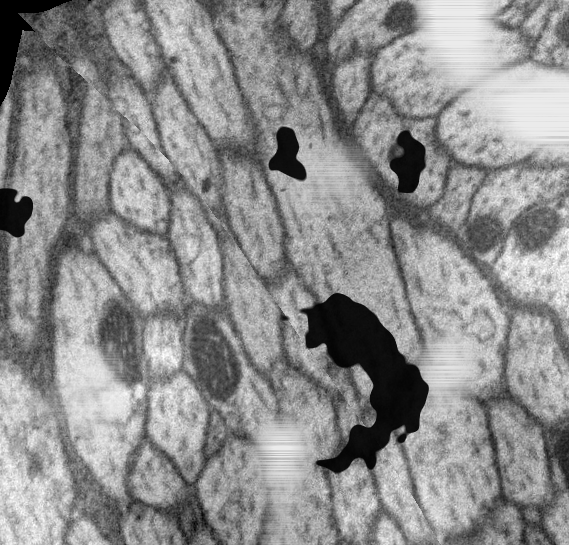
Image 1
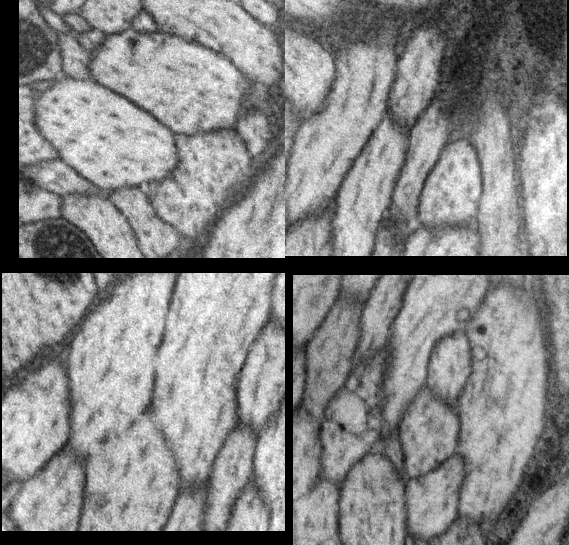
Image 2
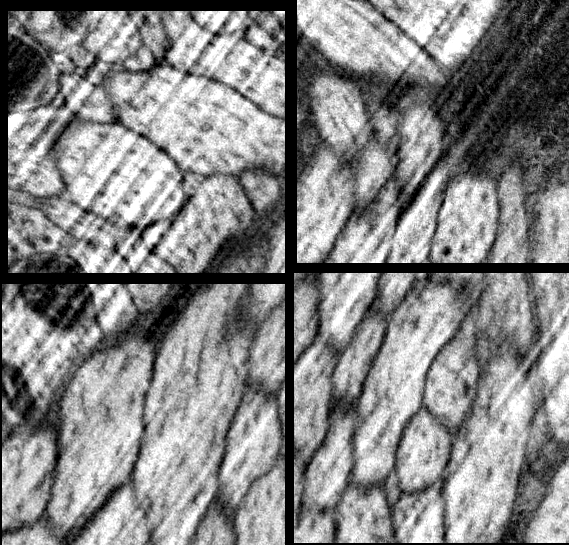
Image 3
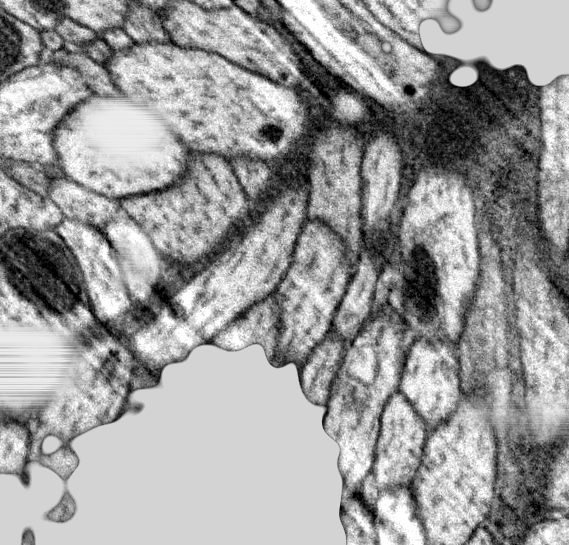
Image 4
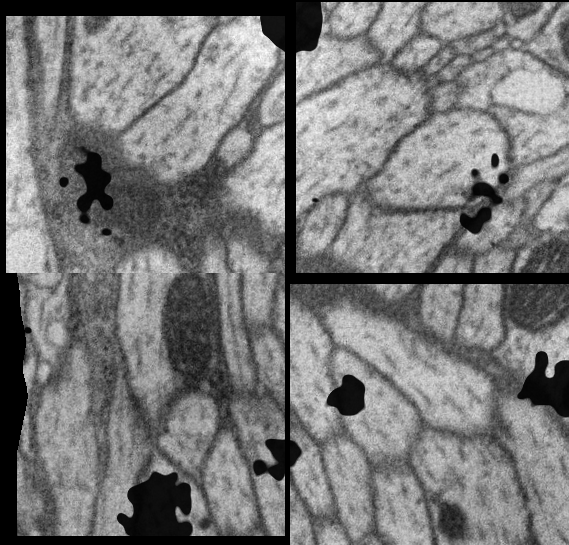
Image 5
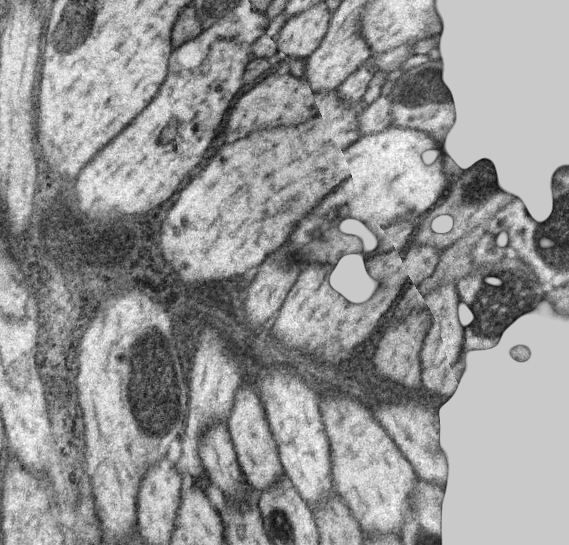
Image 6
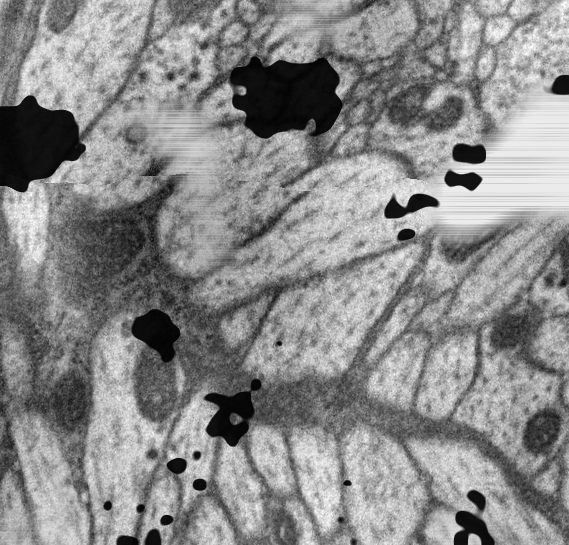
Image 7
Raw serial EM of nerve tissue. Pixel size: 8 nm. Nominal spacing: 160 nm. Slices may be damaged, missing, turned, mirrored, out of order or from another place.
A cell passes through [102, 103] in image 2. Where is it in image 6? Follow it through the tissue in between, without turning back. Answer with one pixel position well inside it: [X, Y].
[398, 175]

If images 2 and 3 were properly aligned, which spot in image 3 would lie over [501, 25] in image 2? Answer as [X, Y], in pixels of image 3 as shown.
[516, 32]

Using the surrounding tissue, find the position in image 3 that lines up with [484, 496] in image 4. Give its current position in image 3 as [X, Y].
[498, 531]

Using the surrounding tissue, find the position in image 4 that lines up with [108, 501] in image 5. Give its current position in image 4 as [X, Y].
[514, 474]

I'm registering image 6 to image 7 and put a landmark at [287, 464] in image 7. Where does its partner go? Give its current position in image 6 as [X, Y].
[291, 479]

